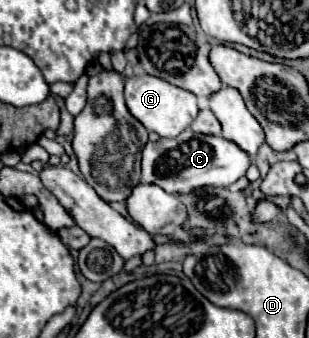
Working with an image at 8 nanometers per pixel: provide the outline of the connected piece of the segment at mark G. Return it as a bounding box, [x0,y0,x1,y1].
[124,75,198,137]

